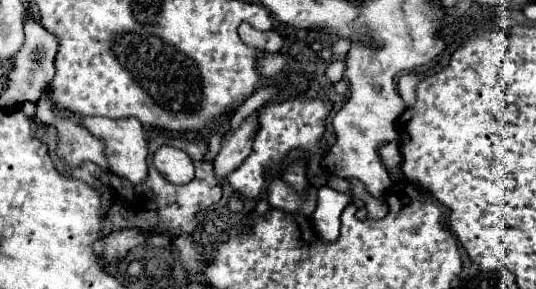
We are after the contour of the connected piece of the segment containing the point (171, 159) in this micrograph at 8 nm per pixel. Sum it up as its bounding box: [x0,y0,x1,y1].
[153,147,195,185]

